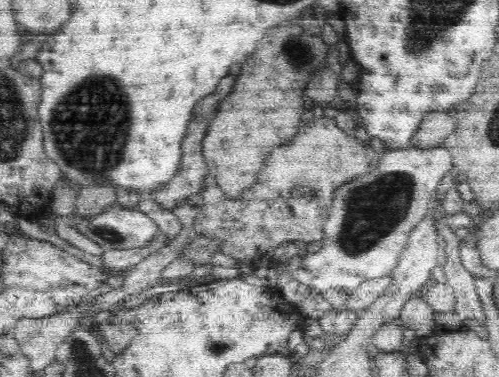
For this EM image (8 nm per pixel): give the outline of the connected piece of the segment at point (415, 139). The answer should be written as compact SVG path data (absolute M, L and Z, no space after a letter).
M431 112L425 114L419 128L411 137L410 146L425 149L440 146L455 130L457 118L451 112Z

